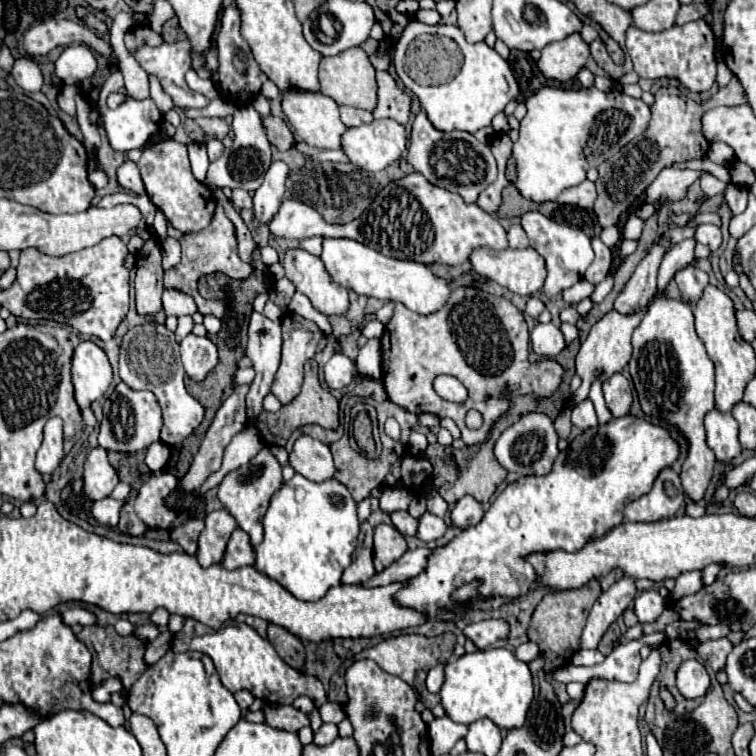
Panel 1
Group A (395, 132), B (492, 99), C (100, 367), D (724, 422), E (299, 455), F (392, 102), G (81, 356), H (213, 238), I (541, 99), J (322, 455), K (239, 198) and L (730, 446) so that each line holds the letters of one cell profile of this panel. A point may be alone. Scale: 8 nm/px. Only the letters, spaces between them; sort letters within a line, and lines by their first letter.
A
B
C G
D L
E J
F
H
I
K

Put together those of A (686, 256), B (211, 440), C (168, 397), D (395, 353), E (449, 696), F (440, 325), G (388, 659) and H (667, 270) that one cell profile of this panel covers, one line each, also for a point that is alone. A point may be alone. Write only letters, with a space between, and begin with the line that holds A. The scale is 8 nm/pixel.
A H
B
C
D F
E
G

